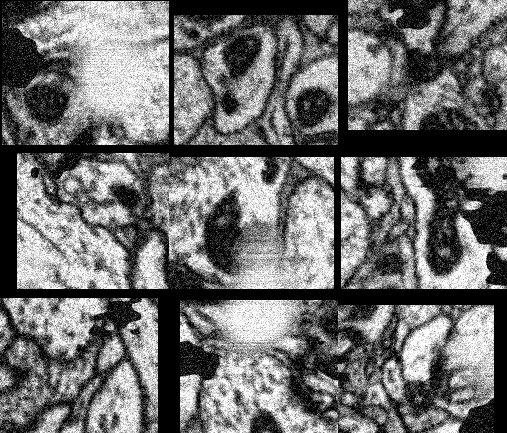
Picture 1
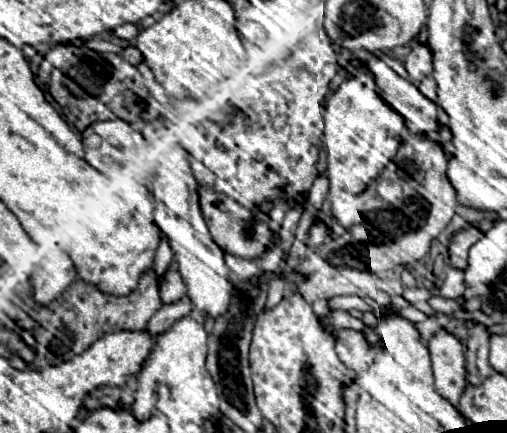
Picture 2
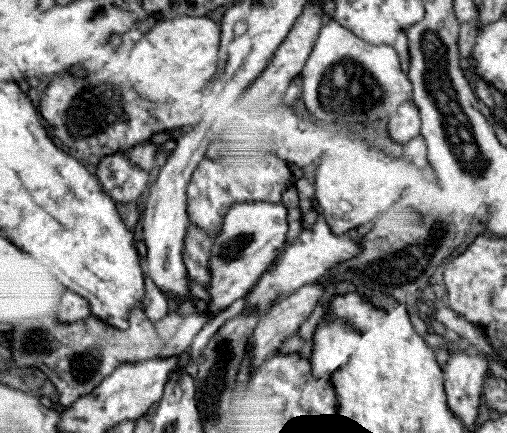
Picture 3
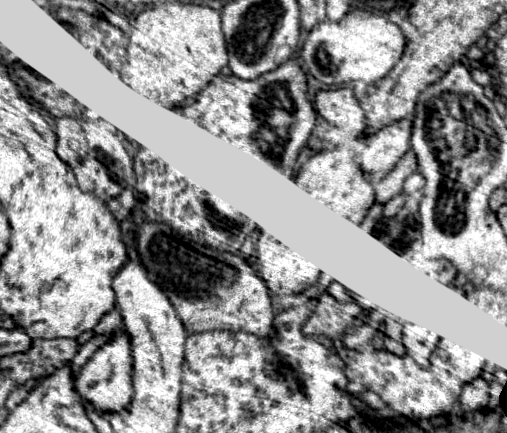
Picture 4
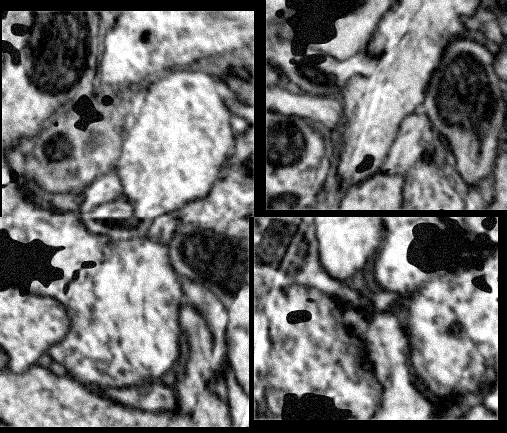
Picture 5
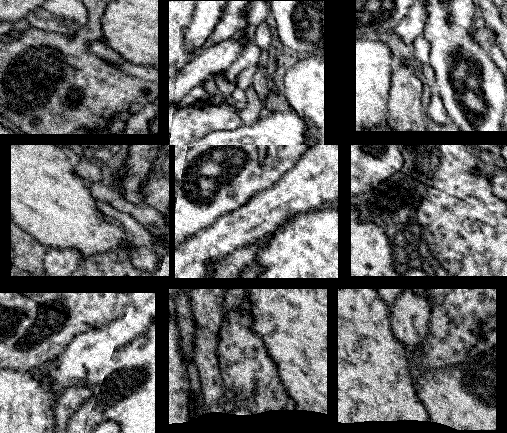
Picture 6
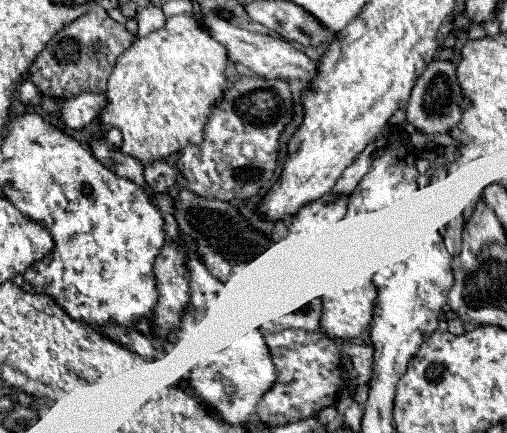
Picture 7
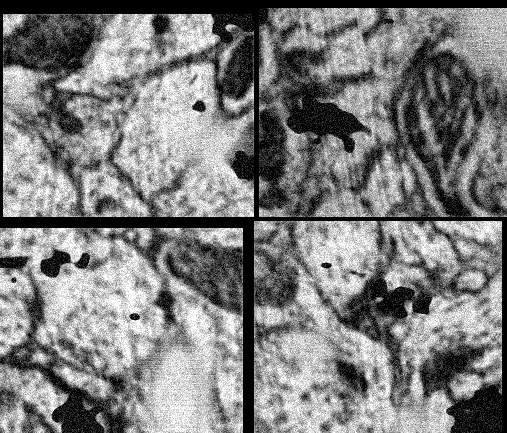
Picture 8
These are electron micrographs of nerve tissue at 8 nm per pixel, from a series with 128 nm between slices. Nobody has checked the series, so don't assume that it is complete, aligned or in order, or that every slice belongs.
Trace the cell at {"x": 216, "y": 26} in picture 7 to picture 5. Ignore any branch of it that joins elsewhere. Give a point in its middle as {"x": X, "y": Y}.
{"x": 328, "y": 110}

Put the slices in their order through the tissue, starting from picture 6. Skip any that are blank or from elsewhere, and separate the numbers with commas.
6, 3, 2, 1, 4, 8, 5, 7

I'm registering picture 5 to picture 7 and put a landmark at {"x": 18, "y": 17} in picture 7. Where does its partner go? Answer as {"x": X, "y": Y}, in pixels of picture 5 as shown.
{"x": 8, "y": 118}

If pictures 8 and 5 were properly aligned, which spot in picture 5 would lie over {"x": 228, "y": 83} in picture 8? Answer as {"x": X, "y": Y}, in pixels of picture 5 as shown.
{"x": 233, "y": 97}

